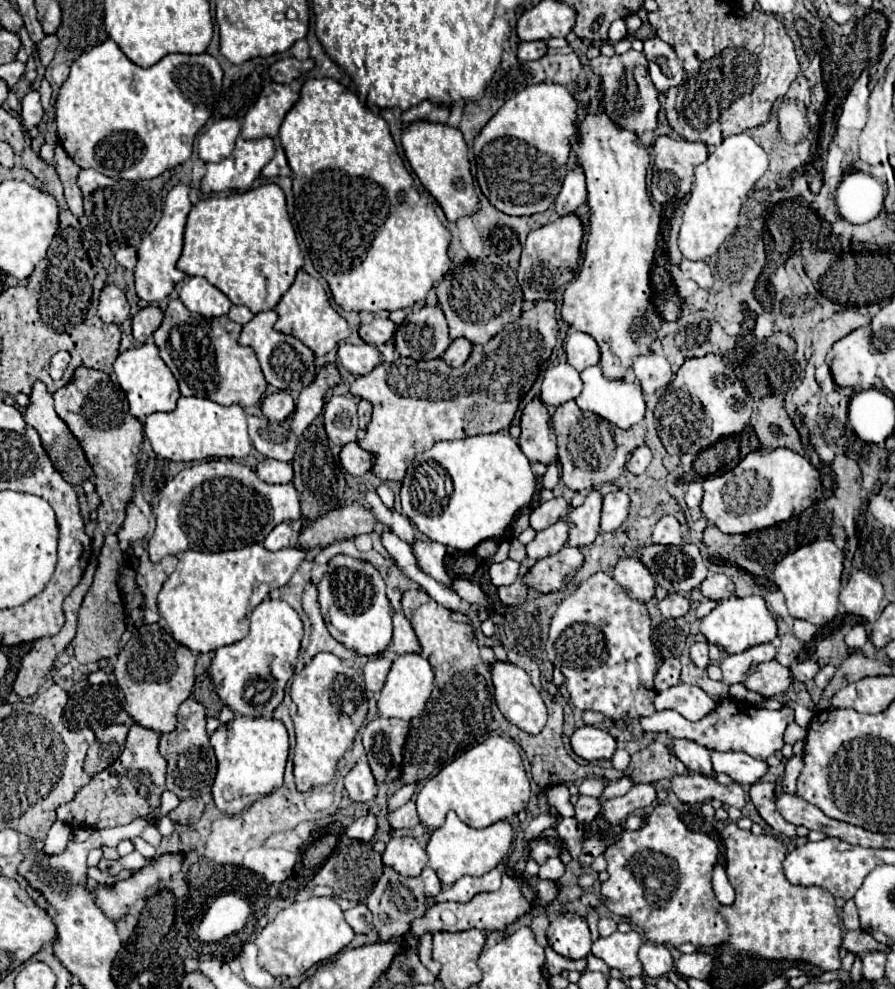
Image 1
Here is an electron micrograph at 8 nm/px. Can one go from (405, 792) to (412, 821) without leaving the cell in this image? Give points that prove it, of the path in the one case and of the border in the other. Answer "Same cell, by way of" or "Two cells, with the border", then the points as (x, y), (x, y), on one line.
Two cells, with the border (387, 810), (393, 811), (399, 809), (400, 807), (402, 807), (402, 805), (408, 803), (410, 799), (414, 798)

